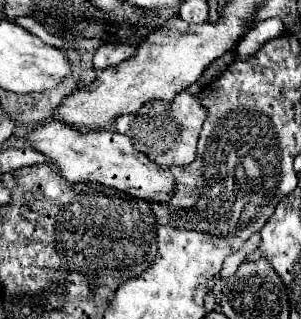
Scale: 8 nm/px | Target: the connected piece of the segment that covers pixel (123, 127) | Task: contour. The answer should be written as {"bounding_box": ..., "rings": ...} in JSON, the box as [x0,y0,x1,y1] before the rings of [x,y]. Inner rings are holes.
{"bounding_box":[115,90,207,166],"rings":[[[183,90],[173,102],[147,102],[135,116],[119,116],[119,120],[115,120],[115,130],[129,136],[135,148],[159,166],[187,166],[195,160],[195,148],[205,116],[207,110],[199,104],[199,98]]]}

